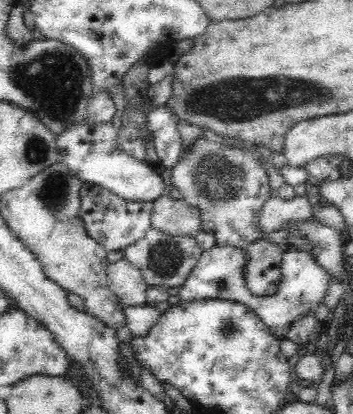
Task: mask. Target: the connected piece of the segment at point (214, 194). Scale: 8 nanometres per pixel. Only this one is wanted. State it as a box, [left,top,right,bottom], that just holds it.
[171,132,281,297]

